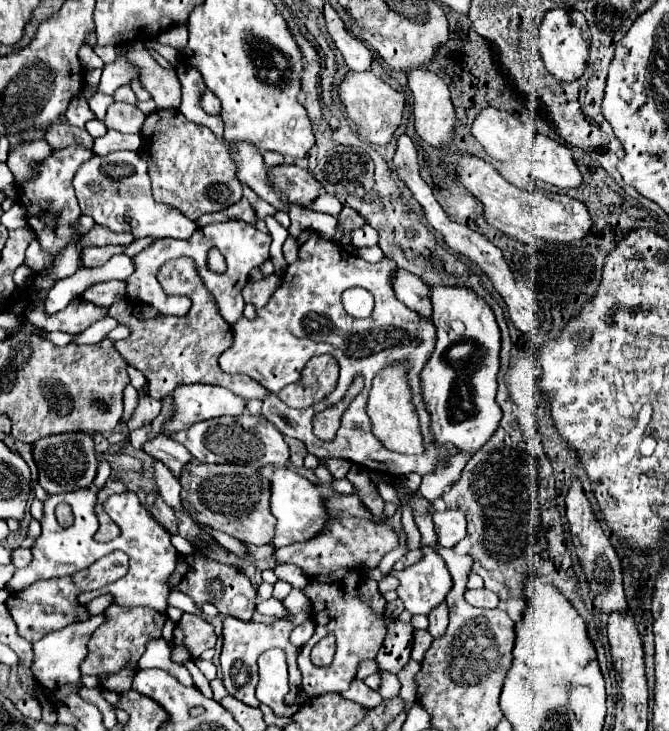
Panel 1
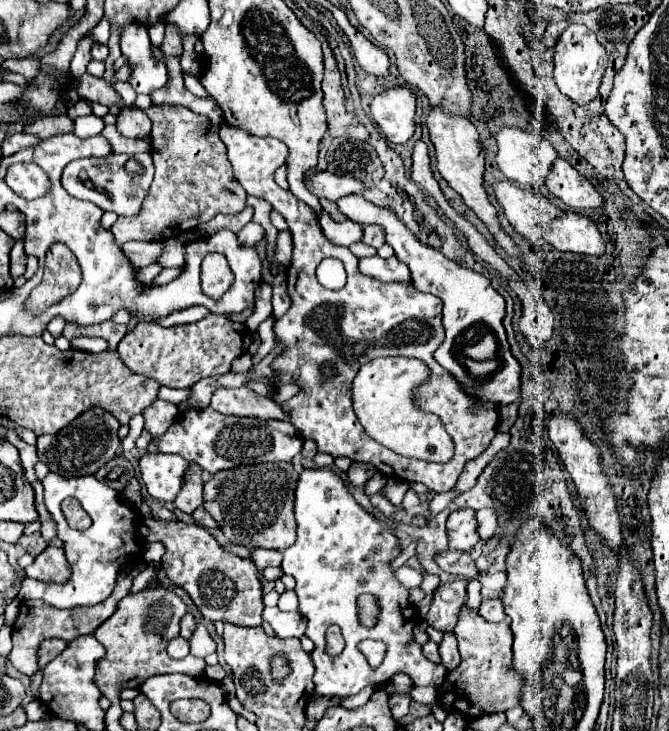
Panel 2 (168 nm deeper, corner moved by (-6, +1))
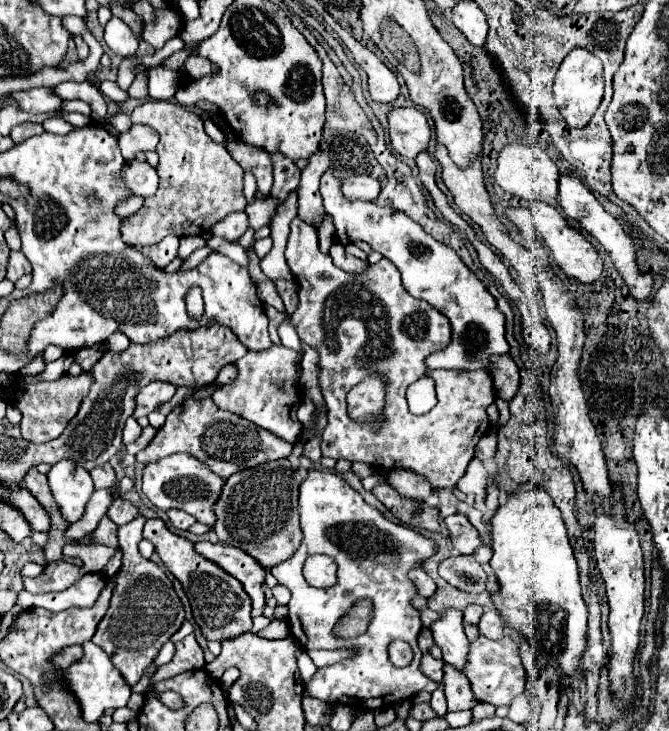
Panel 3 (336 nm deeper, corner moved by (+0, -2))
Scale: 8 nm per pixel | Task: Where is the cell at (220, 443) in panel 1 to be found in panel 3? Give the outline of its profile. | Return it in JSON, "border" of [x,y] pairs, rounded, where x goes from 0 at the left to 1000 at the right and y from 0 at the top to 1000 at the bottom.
{"border":[[[281,544],[278,550],[263,555],[251,566],[248,580],[236,588],[230,602],[212,618],[203,621],[203,629],[209,629],[212,635],[224,635],[251,621],[278,618],[290,624],[293,629],[299,629],[302,635],[308,635],[329,654],[341,654],[356,643],[377,640],[404,629],[430,627],[436,621],[439,610],[430,602],[422,602],[410,596],[407,591],[386,585],[347,564],[338,564],[329,558],[320,564],[320,555],[323,553],[314,544],[305,544],[305,547]]]}

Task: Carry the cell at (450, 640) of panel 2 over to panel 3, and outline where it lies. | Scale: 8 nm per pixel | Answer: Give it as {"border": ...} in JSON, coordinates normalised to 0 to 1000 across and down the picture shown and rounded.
{"border":[[[664,906],[661,919],[664,919],[661,938],[667,947],[667,958],[670,958],[670,971],[682,974],[682,971],[709,969],[712,958],[709,958],[709,949],[703,944],[703,933],[697,930],[697,925],[670,906]]]}

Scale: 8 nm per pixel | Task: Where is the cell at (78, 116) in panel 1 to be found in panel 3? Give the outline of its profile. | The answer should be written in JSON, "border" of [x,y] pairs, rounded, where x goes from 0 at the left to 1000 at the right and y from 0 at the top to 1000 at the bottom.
{"border":[[[175,155],[163,164],[163,168],[175,176],[178,181],[188,181],[197,171],[196,163],[191,157],[184,155]]]}

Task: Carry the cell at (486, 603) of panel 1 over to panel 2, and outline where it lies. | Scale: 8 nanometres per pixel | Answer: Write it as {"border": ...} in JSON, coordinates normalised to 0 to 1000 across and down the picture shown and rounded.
{"border":[[[747,819],[720,822],[717,841],[720,841],[726,850],[735,850],[735,852],[747,852],[747,850],[756,847],[756,839],[753,839],[753,830],[750,830],[750,822],[747,822]]]}

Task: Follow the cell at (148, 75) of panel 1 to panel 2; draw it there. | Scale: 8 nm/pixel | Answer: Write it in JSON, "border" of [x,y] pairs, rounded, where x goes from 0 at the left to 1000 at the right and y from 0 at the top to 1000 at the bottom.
{"border":[[[260,31],[248,34],[248,51],[245,51],[245,59],[239,62],[239,67],[245,70],[245,75],[272,73],[272,51],[269,51],[269,42]]]}

